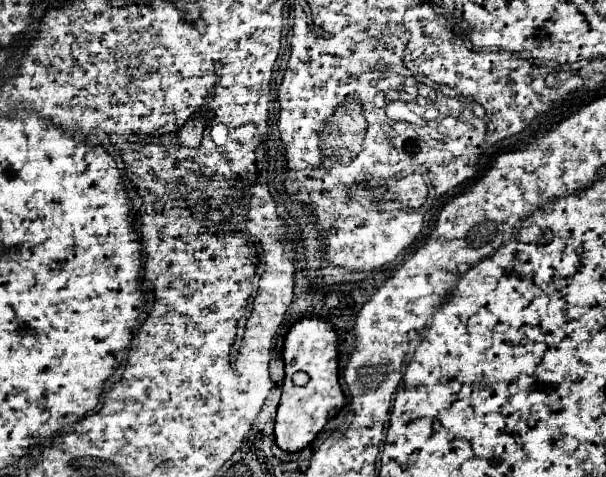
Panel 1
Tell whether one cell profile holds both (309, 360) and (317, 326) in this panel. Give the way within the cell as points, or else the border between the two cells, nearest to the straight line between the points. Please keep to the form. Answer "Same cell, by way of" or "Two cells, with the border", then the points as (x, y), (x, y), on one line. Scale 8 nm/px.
Same cell, by way of (308, 342)

